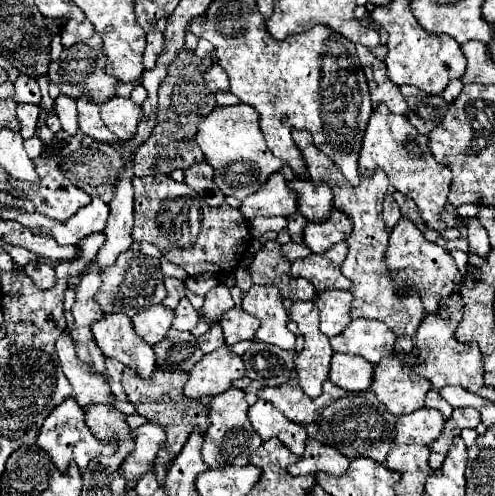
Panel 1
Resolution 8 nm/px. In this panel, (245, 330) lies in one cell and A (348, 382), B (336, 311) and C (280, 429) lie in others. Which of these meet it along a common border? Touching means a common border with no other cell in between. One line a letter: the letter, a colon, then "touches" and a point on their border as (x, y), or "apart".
A: apart
B: apart
C: apart

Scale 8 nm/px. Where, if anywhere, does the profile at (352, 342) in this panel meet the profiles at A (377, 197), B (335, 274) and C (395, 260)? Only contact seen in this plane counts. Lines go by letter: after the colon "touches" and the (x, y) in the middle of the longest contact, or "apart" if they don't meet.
A: touches (380, 321)
B: apart
C: apart

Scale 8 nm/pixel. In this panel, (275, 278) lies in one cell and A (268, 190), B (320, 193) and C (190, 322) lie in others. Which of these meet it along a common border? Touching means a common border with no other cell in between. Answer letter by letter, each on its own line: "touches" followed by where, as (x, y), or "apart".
A: apart
B: apart
C: apart

